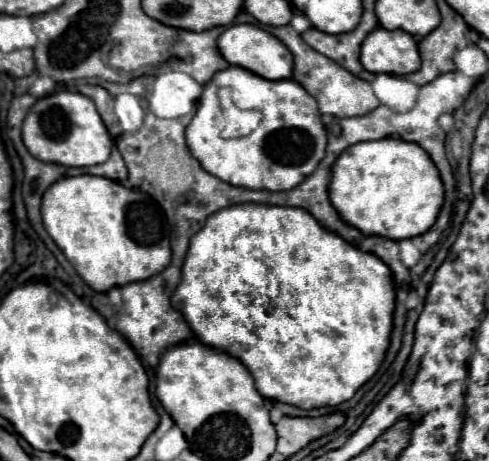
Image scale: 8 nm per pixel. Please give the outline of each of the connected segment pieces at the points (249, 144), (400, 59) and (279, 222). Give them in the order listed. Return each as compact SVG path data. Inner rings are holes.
M229 66L207 82L197 108L197 114L189 122L187 146L193 158L199 160L203 170L217 176L231 186L243 186L247 190L291 190L305 176L309 176L325 156L327 132L321 122L321 114L315 98L299 86L295 80L265 80L249 70ZM221 86L231 88L231 98L241 110L259 110L263 114L261 124L243 138L221 138L223 114L219 106L217 90Z
M375 28L365 40L361 50L361 62L367 72L387 72L405 76L419 68L417 42L403 30Z
M237 204L229 206L227 210L219 210L211 214L205 226L191 238L189 252L185 256L181 284L177 286L171 306L179 310L193 332L205 346L215 350L223 350L237 360L251 372L255 378L255 386L263 398L293 404L299 408L321 408L321 406L337 406L349 400L359 386L363 386L379 368L385 358L385 350L389 348L389 334L393 328L393 310L395 310L395 290L391 280L391 270L383 260L375 254L361 252L347 244L341 236L325 230L319 222L303 208L289 208L289 206L267 206L267 204Z

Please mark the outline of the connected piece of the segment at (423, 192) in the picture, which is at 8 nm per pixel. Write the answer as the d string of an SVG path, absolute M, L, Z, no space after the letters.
M383 138L373 142L359 142L349 146L331 168L331 184L329 184L329 198L343 222L361 230L365 236L381 236L389 240L405 240L425 234L437 220L437 214L443 204L443 184L439 178L437 166L431 162L429 154L405 140Z

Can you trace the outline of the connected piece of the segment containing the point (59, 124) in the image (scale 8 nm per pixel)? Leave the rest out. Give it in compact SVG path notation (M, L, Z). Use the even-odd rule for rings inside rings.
M63 90L39 98L29 110L23 122L23 144L35 158L43 162L55 162L63 166L93 166L103 164L109 158L113 140L107 134L93 100L83 94Z

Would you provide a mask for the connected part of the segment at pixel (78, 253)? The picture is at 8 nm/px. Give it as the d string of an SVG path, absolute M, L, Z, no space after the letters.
M65 176L59 182L51 184L43 194L41 214L49 236L63 250L79 276L97 292L107 292L115 286L147 280L169 266L169 224L161 212L161 206L141 190L125 188L123 184L103 176Z

